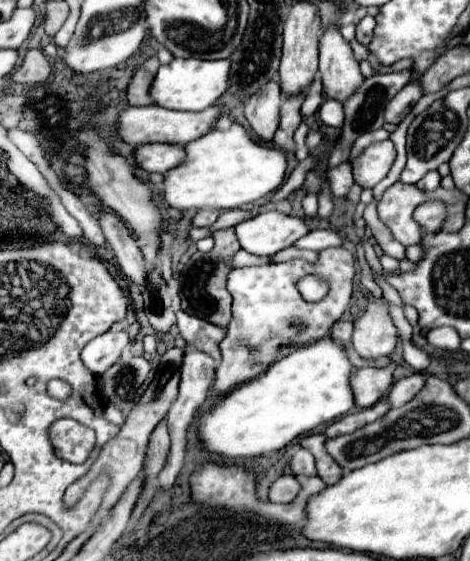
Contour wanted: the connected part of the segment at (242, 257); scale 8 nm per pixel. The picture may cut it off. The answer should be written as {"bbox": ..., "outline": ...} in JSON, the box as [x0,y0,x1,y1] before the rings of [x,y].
{"bbox":[228,249,270,269],"outline":[[[240,249],[236,255],[232,255],[232,259],[228,263],[230,263],[232,269],[236,269],[236,267],[244,267],[244,265],[264,265],[264,263],[270,263],[270,259],[268,257],[250,255],[244,249]]]}

